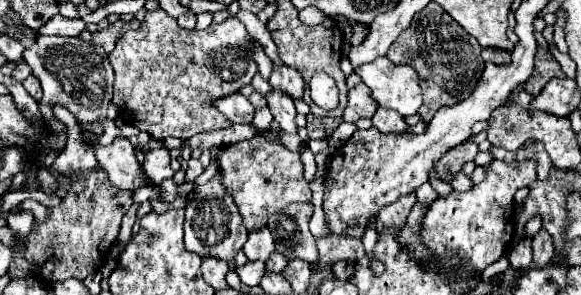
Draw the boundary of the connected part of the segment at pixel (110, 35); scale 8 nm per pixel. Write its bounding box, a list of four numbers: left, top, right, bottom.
[93,19,139,53]

